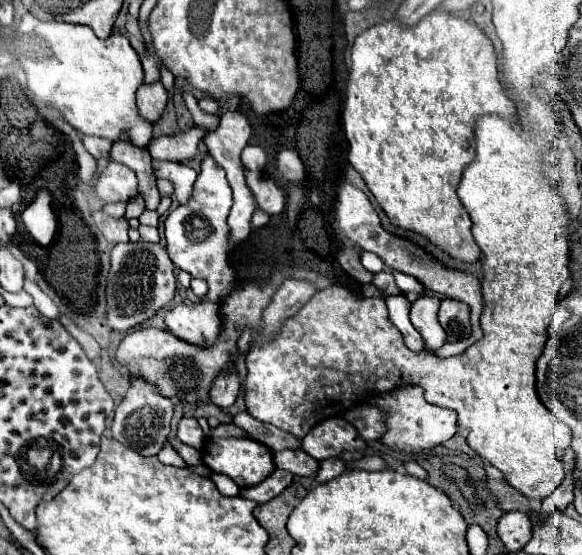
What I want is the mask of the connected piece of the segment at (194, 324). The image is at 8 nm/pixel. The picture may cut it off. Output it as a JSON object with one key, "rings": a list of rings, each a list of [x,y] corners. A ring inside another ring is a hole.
{"rings":[[[207,297],[193,305],[175,305],[167,311],[165,325],[179,339],[207,347],[221,331],[219,305],[211,303]]]}

